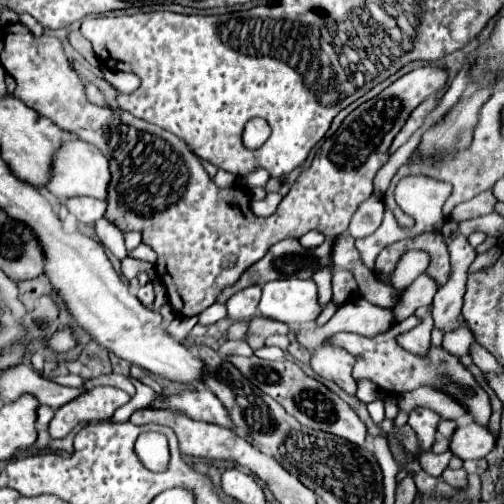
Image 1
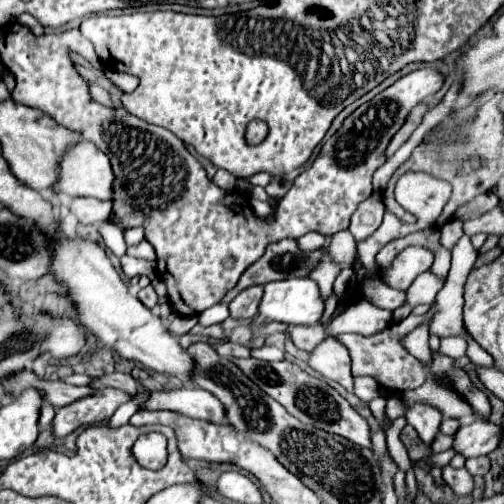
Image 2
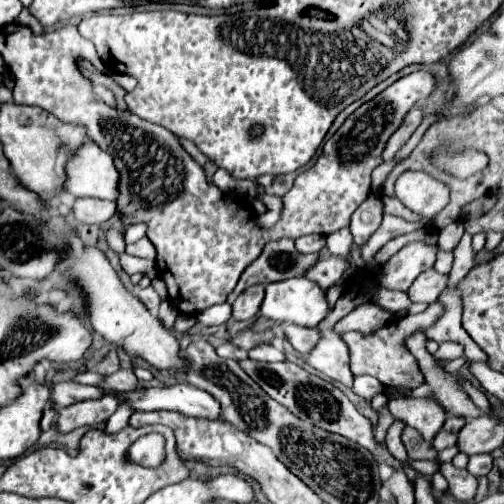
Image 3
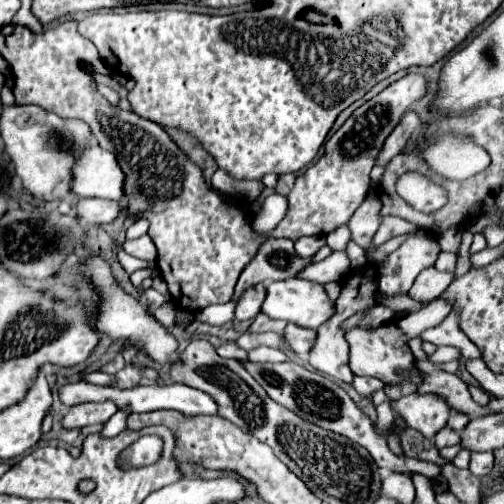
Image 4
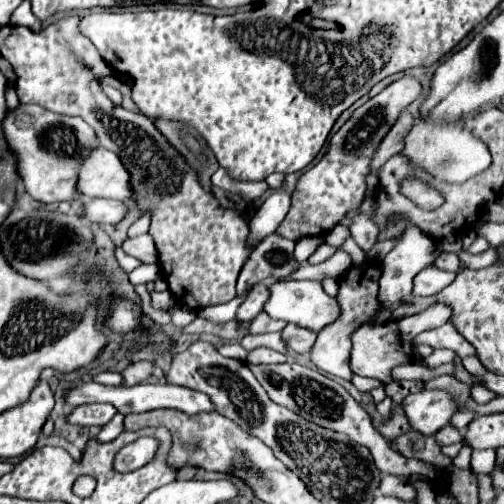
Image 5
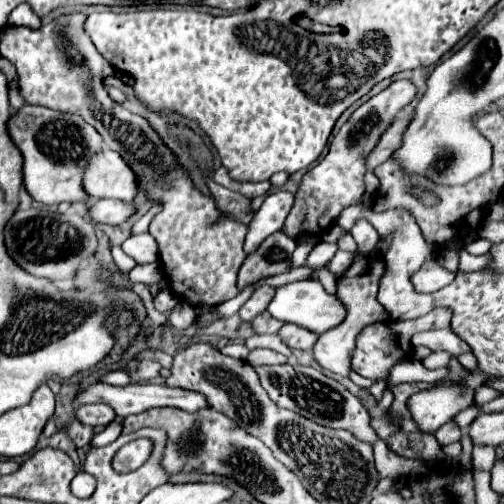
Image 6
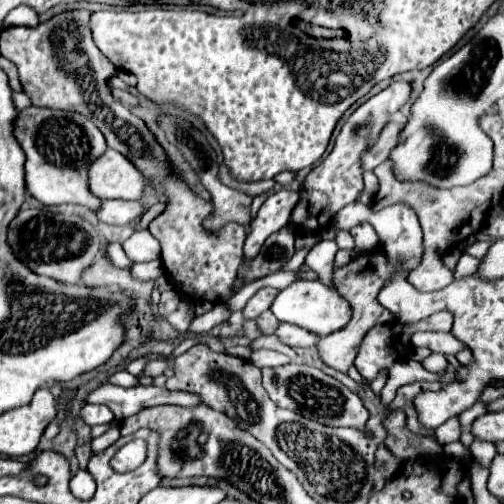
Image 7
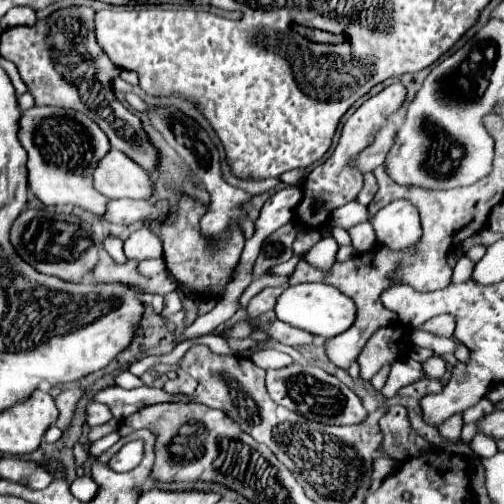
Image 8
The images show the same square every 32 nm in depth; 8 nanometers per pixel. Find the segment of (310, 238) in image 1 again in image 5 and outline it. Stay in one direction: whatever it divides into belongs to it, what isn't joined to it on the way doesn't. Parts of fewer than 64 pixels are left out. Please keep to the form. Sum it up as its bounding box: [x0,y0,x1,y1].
[294,236,324,264]

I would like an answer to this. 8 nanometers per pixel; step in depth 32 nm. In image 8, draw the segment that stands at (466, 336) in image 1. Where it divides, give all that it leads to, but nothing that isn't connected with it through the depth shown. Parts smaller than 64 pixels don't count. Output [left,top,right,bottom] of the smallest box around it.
[424,356,446,380]

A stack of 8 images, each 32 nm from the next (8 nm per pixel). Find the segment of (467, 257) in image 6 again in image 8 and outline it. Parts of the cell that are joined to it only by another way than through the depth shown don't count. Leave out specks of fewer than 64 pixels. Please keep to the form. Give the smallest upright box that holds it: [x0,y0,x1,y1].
[452,256,474,284]

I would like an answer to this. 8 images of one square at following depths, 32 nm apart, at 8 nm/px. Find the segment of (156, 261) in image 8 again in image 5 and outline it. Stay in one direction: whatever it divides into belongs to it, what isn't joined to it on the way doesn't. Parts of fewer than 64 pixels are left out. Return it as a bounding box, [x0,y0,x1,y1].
[130,264,162,284]

